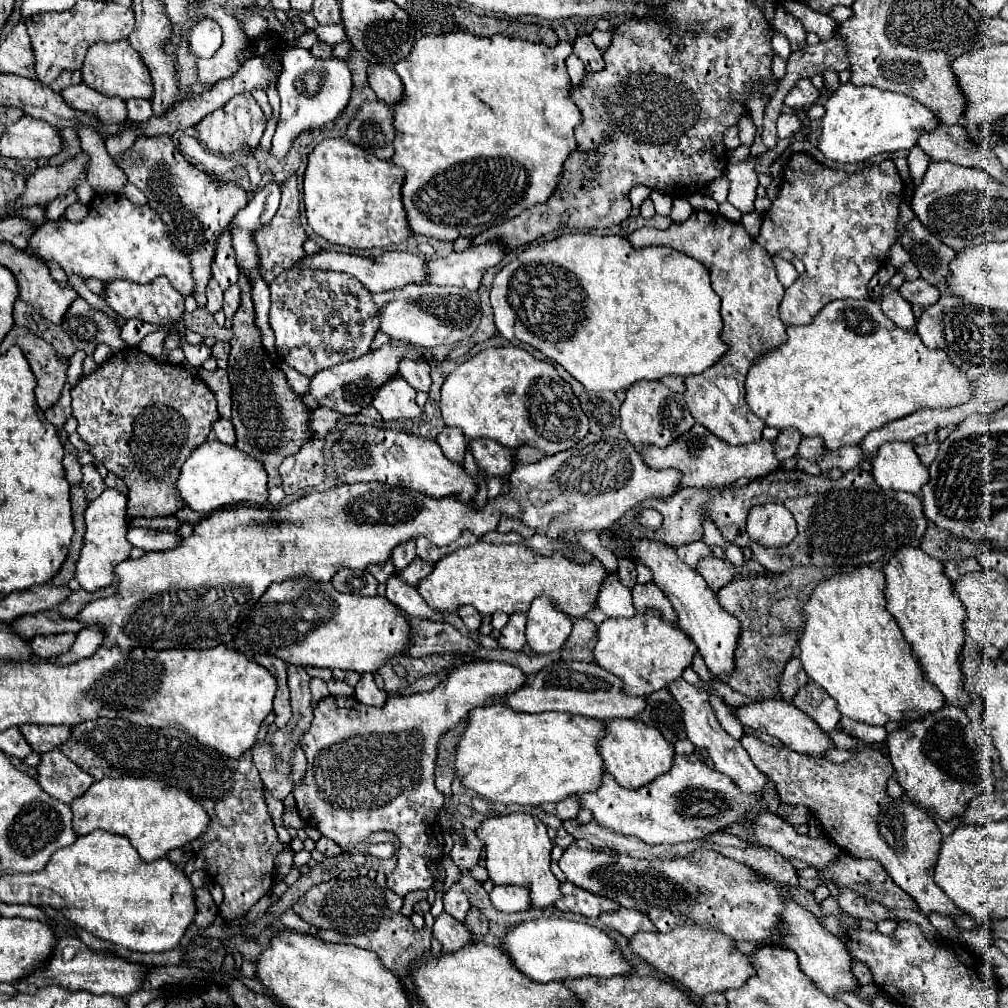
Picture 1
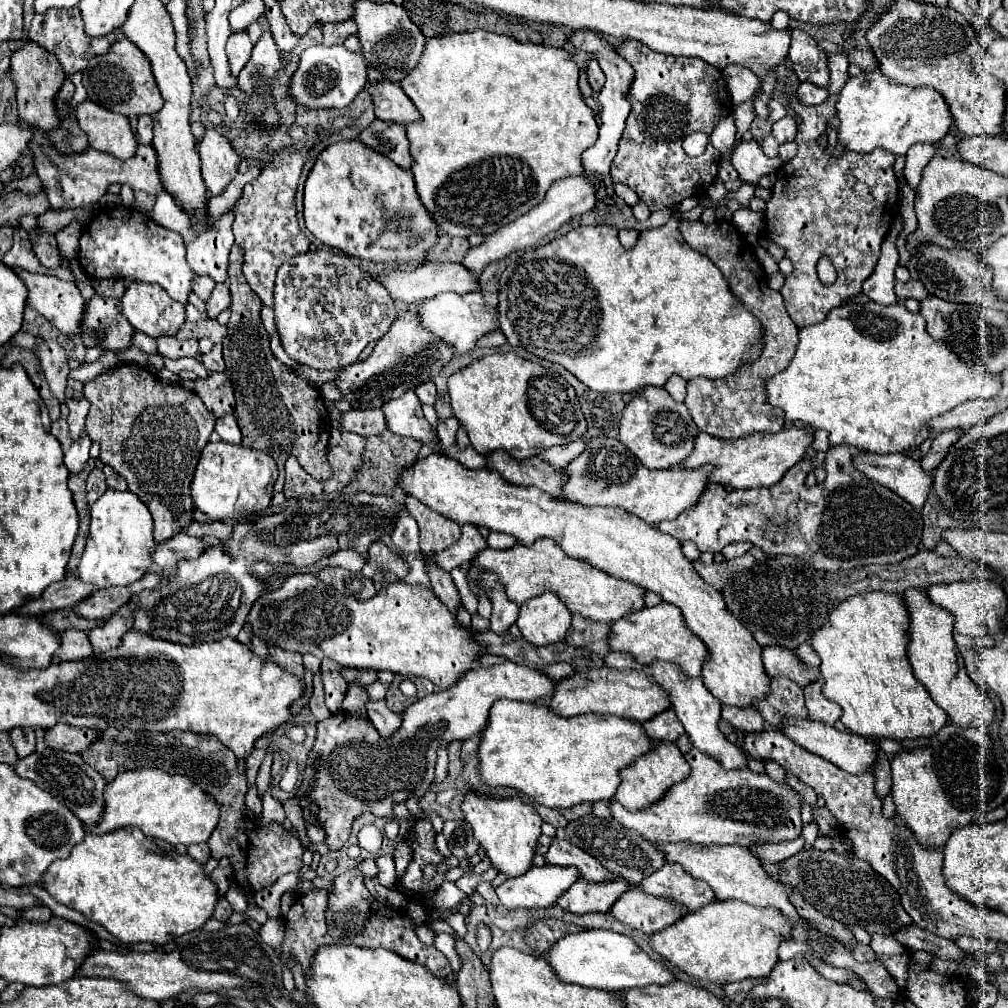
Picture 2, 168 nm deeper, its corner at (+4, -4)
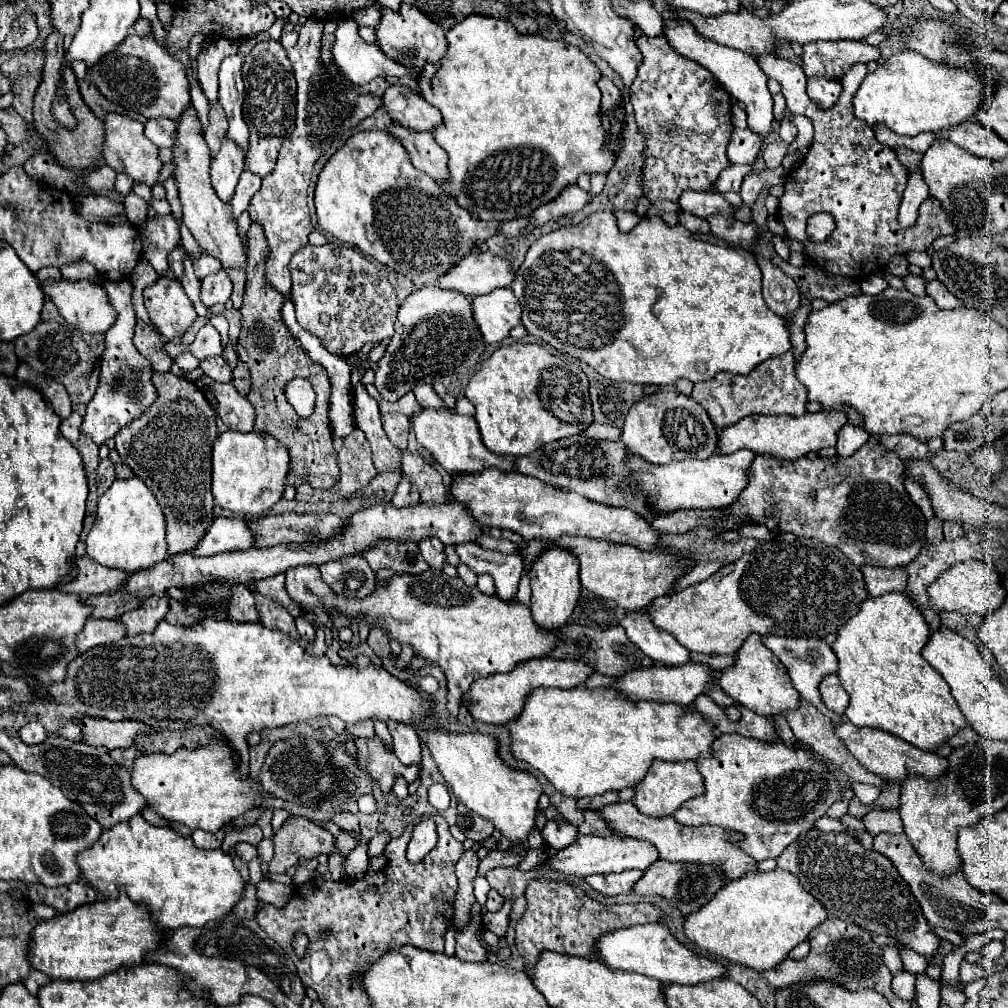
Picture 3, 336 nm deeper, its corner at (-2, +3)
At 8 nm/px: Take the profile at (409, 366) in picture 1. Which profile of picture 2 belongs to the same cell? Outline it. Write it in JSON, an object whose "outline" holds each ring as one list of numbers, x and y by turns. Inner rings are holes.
{"outline":[[422,383,416,387,416,395,420,399,420,403,426,403,426,405,434,405,436,403,436,387,434,383]]}

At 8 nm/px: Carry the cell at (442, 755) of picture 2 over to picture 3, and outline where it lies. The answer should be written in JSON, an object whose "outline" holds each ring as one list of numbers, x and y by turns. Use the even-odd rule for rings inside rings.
{"outline":[[296,566,296,568,290,568,288,572,286,572,286,592,288,592,288,596,302,608,302,618,306,618,310,624,314,624,316,628,326,628,326,630,340,630,340,628,344,628,344,626,350,626,352,622,366,622,368,624,368,628,380,628,380,630,384,630,386,634,388,634,388,640,396,640,400,646,412,646,412,650,414,650,414,654,416,656,422,656,426,662,432,662,432,664,438,664,440,668,442,668,442,672,446,674,446,680,448,680,448,726,452,726,452,724,456,724,456,716,458,716,458,708,460,708,460,696,470,688,470,684,476,680,476,678,482,678,482,676,488,676,488,674,496,674,496,672,510,672,518,662,522,662,522,660,530,660,530,658,542,658,542,656,546,656,548,652,550,652,550,648,556,644,556,636,550,636,550,632,544,632,540,626,536,626,534,622,532,622,532,616,530,616,530,608,528,606,522,606,522,604,518,604,516,600,514,602,502,602,498,596,486,596,486,594,482,594,478,588,470,588,470,586,466,586,460,578,450,578,450,576,446,576,446,574,442,574,442,572,434,572,434,570,426,570,426,572,422,572,422,574,394,574,386,584,380,584,378,588,376,588,376,592,374,594,370,594,370,596,366,596,366,598,346,598,346,596,340,596,340,594,336,594,332,588,328,588,328,584,324,584,324,580,322,580,322,576,320,576,320,570,318,570,318,566]]}

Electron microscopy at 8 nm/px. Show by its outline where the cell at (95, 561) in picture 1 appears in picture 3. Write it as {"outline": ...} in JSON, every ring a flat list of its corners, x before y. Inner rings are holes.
{"outline":[[136,476,130,480,116,478,112,486,98,498,96,520,86,538,86,554,102,566,132,574,144,568,152,568,168,556,164,534,166,530,162,508,146,484]]}

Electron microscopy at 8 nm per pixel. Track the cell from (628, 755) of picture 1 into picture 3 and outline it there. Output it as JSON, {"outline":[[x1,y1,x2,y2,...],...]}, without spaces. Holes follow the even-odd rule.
{"outline":[[654,760,652,766,648,768,646,776,634,786,632,802,646,816,670,816,686,800,690,800,690,798,694,798,694,796,698,796,702,792,704,792,704,778,698,772,694,760,684,760,684,762]]}

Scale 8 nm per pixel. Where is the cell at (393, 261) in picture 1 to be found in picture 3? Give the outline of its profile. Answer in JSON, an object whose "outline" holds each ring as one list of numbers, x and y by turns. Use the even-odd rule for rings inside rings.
{"outline":[[472,252,460,260,452,270,448,270,436,282,438,288,456,290,464,296,488,294,492,288,510,286,514,280,514,272,510,270,510,262,494,256,490,252]]}

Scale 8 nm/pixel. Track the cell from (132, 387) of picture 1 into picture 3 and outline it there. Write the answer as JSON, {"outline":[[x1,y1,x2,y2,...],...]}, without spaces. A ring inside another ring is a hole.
{"outline":[[152,372,152,384,158,392,158,398,154,404,150,404,148,412,144,416,132,420,132,424,120,428,116,432,116,450,122,458,124,464,132,468,136,476,140,476,146,486,152,490,156,496,164,518,166,518,166,542,168,542,168,552,178,554,178,552,188,552,188,548,194,548,196,542,204,536,206,528,212,524,212,508,214,508,214,498,210,492,210,470,212,470,212,442,216,438,216,412,206,400,204,392,184,380,174,376,172,372,158,374]]}

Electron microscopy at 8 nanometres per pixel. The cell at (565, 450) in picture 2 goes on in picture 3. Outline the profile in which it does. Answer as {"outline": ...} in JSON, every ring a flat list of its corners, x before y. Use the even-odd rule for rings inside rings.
{"outline":[[592,422,592,424,588,426,588,430,582,432,582,436,594,438,594,440,618,440,618,438,620,438,620,430,614,428,614,426,606,426,606,424]]}

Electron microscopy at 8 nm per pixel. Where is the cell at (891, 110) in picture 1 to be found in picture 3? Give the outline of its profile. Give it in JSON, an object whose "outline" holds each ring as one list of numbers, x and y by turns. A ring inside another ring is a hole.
{"outline":[[900,50,892,54,878,70,870,72,854,94,854,116,864,120,870,128,884,124,896,134,916,136,920,132,940,132,956,124,966,122,990,96,998,80,996,72,976,76,976,72,946,68,942,64,926,60,912,50]]}

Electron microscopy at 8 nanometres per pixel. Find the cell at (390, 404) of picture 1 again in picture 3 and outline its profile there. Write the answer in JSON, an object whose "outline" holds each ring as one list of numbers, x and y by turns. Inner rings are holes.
{"outline":[[424,410,418,412,412,420,412,428,416,432,416,440,434,456,440,466,450,472,480,472,484,468,500,468,504,472,514,470,514,458,512,456,496,456,494,452,488,452,484,448,484,442,480,440,480,430,474,418,460,416,452,410]]}

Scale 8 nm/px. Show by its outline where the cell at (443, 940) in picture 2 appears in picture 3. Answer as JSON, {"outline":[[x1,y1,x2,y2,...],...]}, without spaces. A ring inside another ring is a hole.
{"outline":[[476,901,472,906,472,922,456,932,456,956,464,962,486,962,488,954,484,944,478,938,478,930,482,922,481,906]]}

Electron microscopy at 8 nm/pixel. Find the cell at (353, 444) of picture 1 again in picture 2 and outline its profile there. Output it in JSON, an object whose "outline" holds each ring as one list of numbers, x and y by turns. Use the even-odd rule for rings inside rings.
{"outline":[[434,453,402,471,400,485,408,495,420,499,424,505,458,525,470,523,474,527,508,533,526,547,540,537,554,539,574,559,582,559,616,579,654,591,662,595,664,601,680,607,688,627,704,639,710,651,710,659,702,669,702,679,722,705,744,709,770,693,770,677,766,675,760,657,762,647,750,631,726,611,720,591,700,579,692,563,682,555,678,539,662,533,656,525,646,525,624,509,566,503,546,495,538,487,506,483,498,471,486,467,466,469,458,461]]}

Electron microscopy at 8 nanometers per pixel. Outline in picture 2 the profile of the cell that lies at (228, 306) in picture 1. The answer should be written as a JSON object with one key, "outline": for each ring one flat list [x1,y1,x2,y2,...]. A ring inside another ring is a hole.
{"outline":[[216,283,212,295,210,295,208,301,206,301,206,313,208,313,208,317,210,317,210,319,216,319,228,305,230,305,230,291,228,291,228,285]]}

